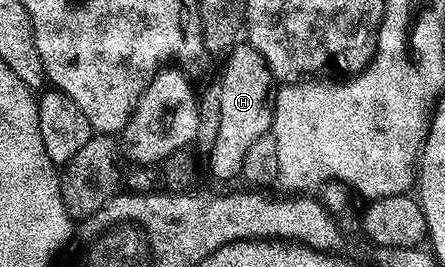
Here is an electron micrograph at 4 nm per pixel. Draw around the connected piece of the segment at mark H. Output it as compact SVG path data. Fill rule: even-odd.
M240 42L225 53L226 65L218 80L221 87L221 123L217 131L216 144L208 157L210 172L218 180L238 180L242 175L244 157L248 155L248 146L256 138L267 135L274 122L272 107L272 89L275 76L270 72L268 62L249 42Z

